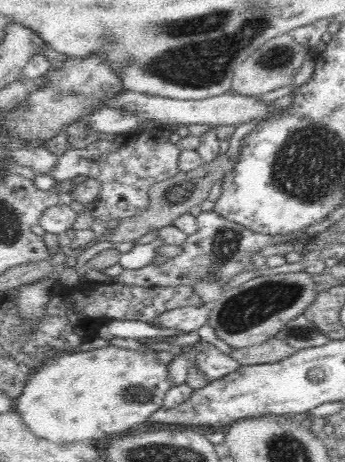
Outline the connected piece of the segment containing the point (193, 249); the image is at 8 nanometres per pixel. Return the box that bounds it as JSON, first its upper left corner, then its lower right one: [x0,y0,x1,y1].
[111,210,271,305]

